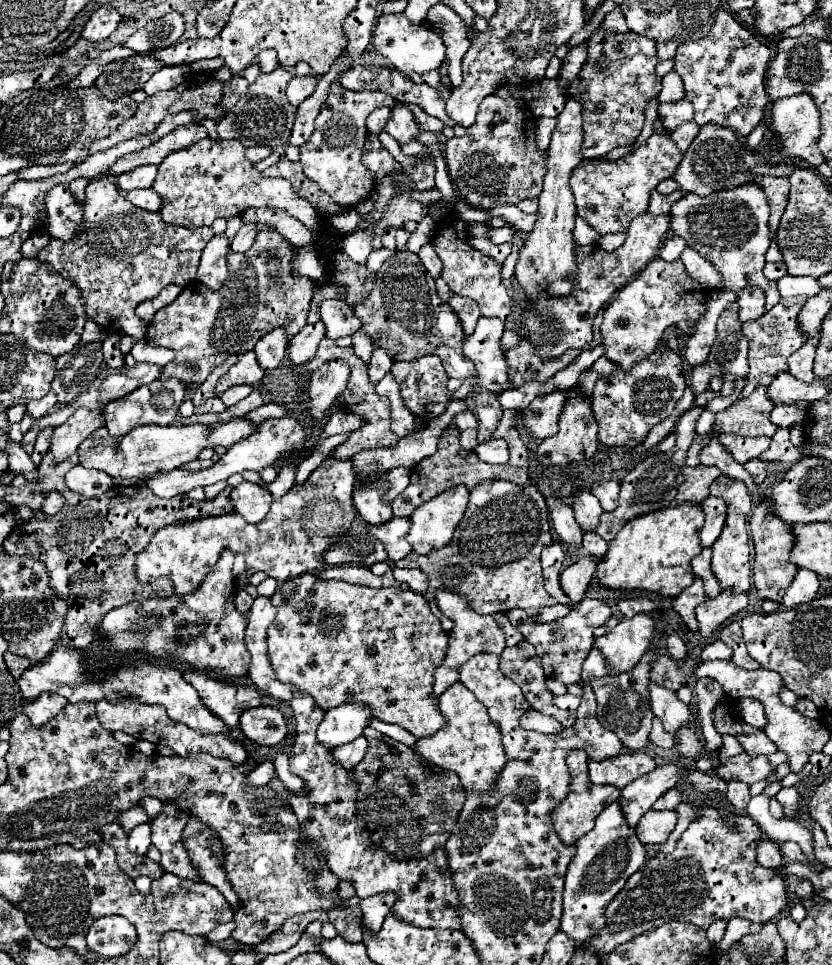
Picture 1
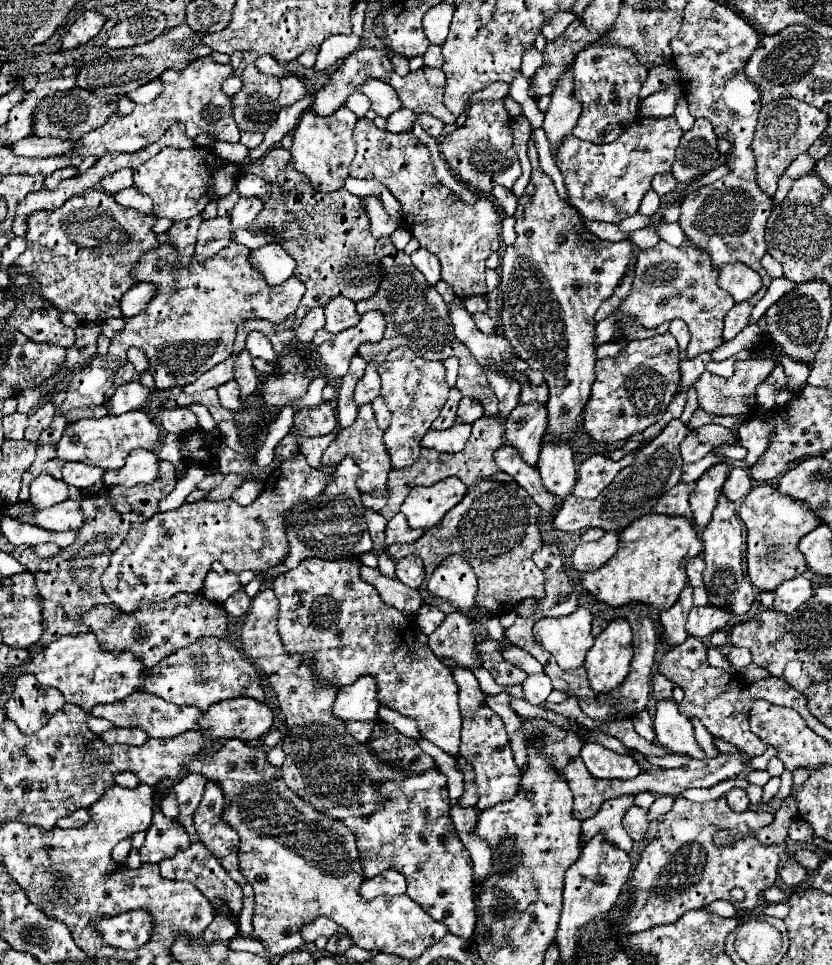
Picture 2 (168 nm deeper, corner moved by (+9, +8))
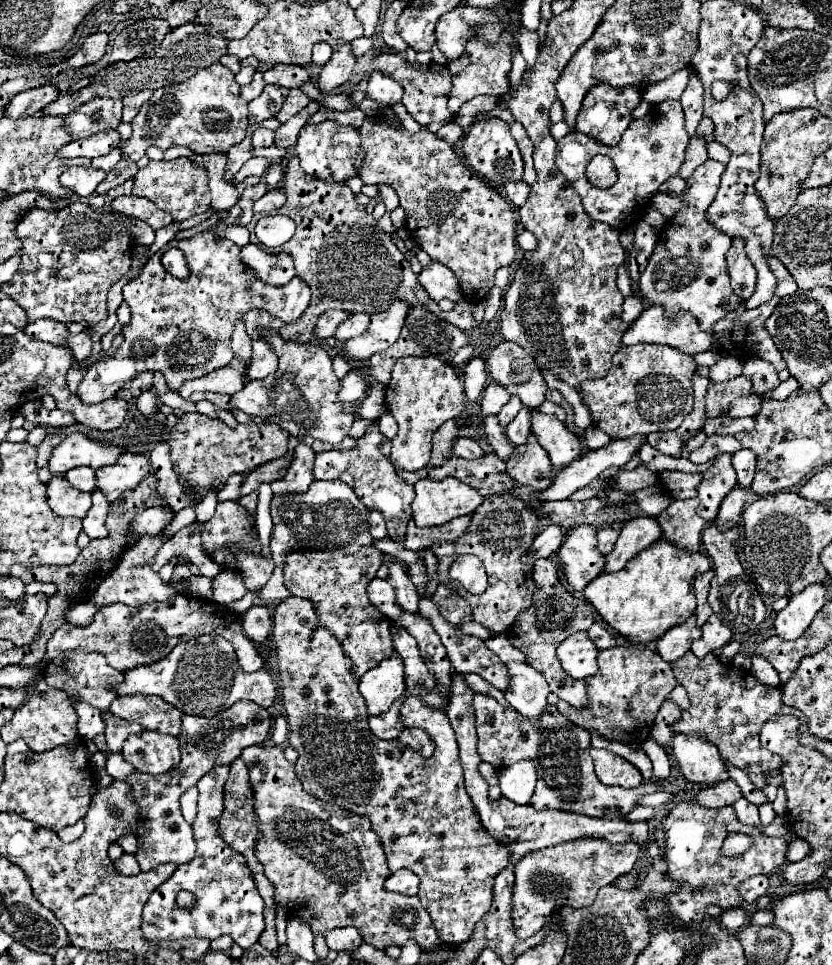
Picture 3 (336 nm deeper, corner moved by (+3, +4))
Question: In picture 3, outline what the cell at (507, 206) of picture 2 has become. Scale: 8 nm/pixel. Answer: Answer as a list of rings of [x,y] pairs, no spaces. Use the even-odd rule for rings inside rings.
[[[509,182],[509,184],[505,184],[505,194],[519,208],[521,204],[525,204],[525,200],[529,196],[529,186],[525,186],[523,182]]]

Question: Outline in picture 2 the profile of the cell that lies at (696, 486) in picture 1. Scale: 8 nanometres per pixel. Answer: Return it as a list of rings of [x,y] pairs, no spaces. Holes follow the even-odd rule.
[[[677,484],[669,492],[665,492],[663,498],[659,498],[653,512],[665,516],[685,516],[687,520],[693,522],[693,514],[689,508],[689,494],[693,492],[693,488],[695,484]]]

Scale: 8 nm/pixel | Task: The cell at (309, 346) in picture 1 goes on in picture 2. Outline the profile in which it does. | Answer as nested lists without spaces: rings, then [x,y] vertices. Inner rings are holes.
[[[313,308],[305,318],[303,322],[299,324],[297,328],[297,340],[301,342],[311,342],[313,340],[313,334],[325,326],[325,314],[323,314],[323,308]]]

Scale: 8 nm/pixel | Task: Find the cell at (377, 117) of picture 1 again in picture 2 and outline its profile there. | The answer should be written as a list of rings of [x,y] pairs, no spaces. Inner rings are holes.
[[[351,92],[347,96],[347,100],[343,102],[343,106],[347,106],[351,112],[357,114],[357,118],[363,118],[365,112],[371,108],[371,102],[367,100],[367,96],[363,96],[361,92]]]

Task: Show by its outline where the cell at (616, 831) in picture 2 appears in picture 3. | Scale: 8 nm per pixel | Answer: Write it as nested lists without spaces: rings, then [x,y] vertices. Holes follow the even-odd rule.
[[[591,836],[555,844],[551,848],[531,852],[523,856],[515,866],[515,890],[513,890],[513,922],[519,938],[529,938],[539,932],[549,912],[573,906],[591,906],[597,890],[613,884],[623,874],[629,874],[637,862],[641,846],[635,842],[609,844],[607,840],[593,840]]]

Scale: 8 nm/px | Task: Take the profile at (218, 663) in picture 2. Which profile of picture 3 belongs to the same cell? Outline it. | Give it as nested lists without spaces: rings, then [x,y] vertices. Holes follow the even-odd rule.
[[[201,636],[179,644],[173,652],[155,664],[137,666],[125,672],[125,680],[113,686],[119,696],[125,694],[153,694],[161,696],[185,714],[215,716],[217,712],[233,706],[237,700],[251,700],[263,708],[269,708],[275,700],[273,678],[265,668],[245,674],[235,658],[233,646],[221,636]]]

